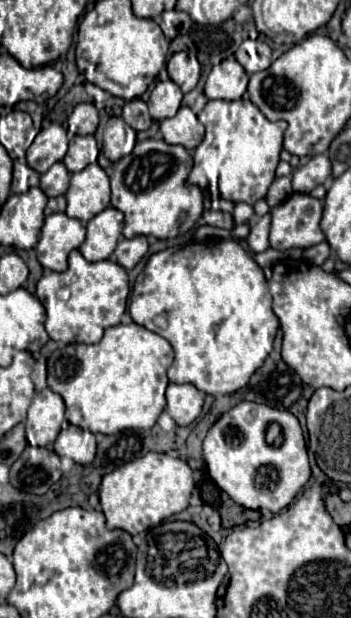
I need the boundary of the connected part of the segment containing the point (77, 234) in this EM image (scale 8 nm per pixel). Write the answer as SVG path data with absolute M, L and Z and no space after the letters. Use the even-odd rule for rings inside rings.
M64 212L50 214L44 220L40 240L36 244L38 262L46 270L64 272L68 268L68 254L78 248L86 238L86 230L80 220L66 216Z

